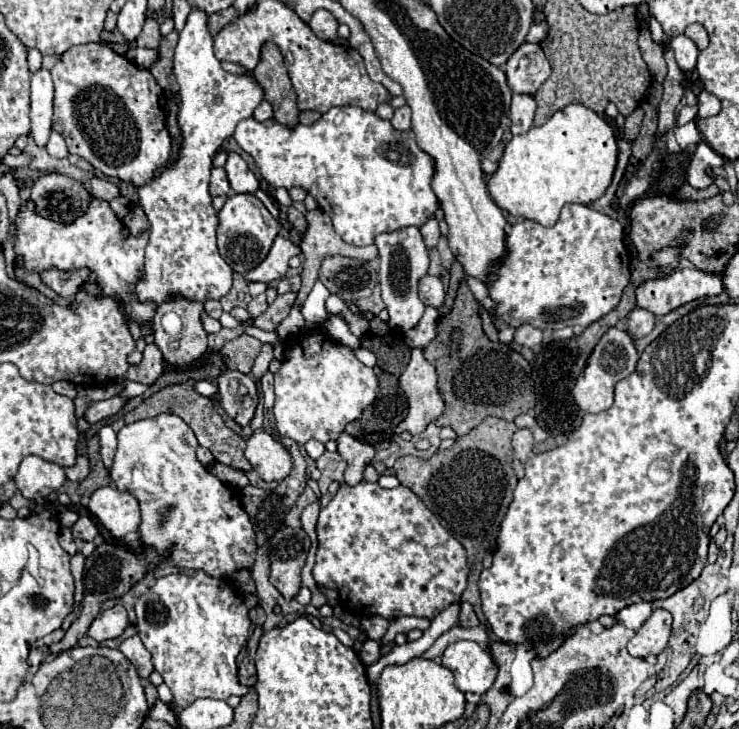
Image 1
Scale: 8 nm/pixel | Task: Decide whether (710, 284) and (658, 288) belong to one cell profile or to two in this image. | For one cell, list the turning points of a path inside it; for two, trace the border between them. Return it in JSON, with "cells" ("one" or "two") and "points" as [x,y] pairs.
{"cells":"one","points":[[694,290]]}

